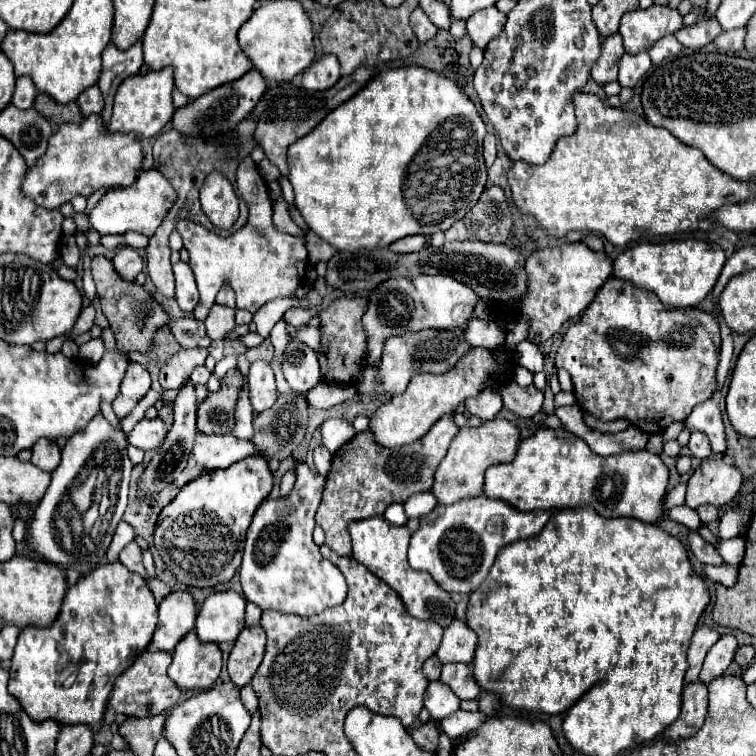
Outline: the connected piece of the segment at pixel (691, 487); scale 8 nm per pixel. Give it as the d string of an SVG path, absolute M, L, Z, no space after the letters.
M705 459L689 477L685 505L691 509L699 505L723 507L735 499L741 485L743 475L733 463L725 459Z

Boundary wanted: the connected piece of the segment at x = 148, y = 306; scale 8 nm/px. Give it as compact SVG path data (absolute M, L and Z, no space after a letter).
M95 257L91 261L91 271L93 271L93 279L97 285L97 297L101 301L103 313L105 313L105 317L107 317L107 321L115 333L117 351L121 351L125 355L129 355L133 351L147 355L151 345L153 345L155 333L159 329L167 327L167 323L169 323L167 311L153 299L153 295L143 285L121 279L109 259Z

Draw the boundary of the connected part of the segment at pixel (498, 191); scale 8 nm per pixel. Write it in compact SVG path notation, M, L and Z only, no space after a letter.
M487 187L477 205L459 219L451 229L445 231L447 241L483 241L483 243L505 243L513 227L511 209L503 187Z

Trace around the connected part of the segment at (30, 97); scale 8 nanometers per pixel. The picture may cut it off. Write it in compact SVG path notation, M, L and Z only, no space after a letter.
M19 77L15 93L13 93L13 105L17 109L31 109L35 95L37 95L37 89L35 89L31 77Z

